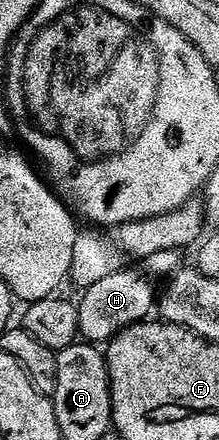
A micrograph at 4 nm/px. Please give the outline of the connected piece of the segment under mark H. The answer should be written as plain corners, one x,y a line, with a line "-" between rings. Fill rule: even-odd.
176,248
160,250
118,273
109,274
108,278
103,278
96,285
85,289
81,293
82,300
77,301
81,339
95,346
102,346
121,334
124,329
143,323
153,308
155,311
160,285
169,281
170,277
183,267
181,255
183,253

